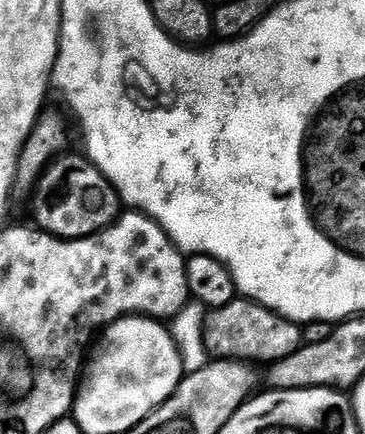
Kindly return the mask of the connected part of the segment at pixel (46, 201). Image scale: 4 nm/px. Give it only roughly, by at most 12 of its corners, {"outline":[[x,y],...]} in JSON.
{"outline":[[97,166],[40,179],[36,225],[89,238],[112,226],[123,203]]}

